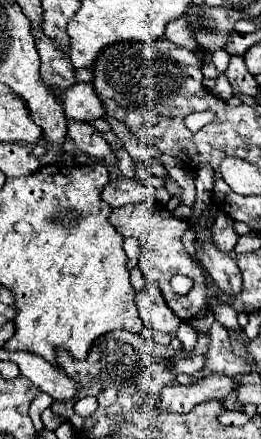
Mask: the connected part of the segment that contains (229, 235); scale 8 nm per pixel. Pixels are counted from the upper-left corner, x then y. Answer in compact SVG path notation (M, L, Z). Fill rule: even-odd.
M219 213L219 217L213 223L213 241L217 245L217 249L221 249L223 253L233 251L235 243L237 243L239 235L233 229L233 219L229 219L229 215Z

